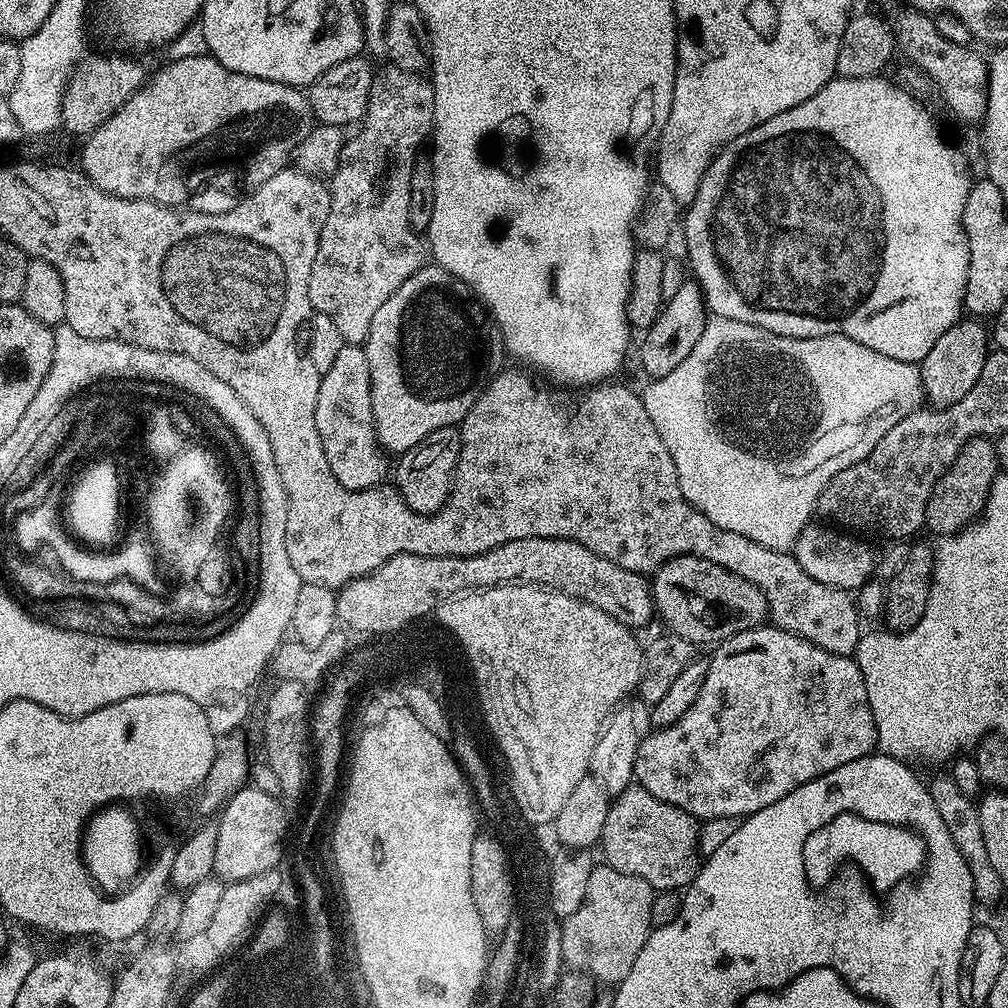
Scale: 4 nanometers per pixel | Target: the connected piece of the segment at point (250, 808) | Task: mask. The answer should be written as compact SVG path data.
M238 789L218 816L215 875L231 882L260 874L260 868L268 868L276 860L276 852L280 852L276 840L280 840L281 827L280 808L268 796L260 796L258 790Z

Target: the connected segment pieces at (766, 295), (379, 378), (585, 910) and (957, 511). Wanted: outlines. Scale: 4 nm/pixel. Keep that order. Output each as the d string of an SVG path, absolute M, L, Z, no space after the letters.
M880 74L868 77L844 77L837 75L829 84L822 86L822 90L818 90L818 94L814 94L814 98L806 98L806 102L802 102L798 106L794 106L766 122L762 122L762 126L754 126L754 130L734 138L734 142L727 144L712 159L706 174L700 179L698 194L694 194L694 198L687 201L686 211L682 216L682 236L684 232L684 244L688 247L686 264L690 269L691 275L692 272L696 275L693 276L695 283L699 284L700 289L704 291L704 302L707 304L708 311L712 316L734 318L734 322L746 322L750 326L758 326L762 330L770 330L774 334L793 336L794 338L818 338L819 336L854 338L854 342L858 342L862 346L870 346L870 350L878 350L878 354L886 354L886 358L898 358L902 362L915 366L919 365L920 361L926 358L926 354L930 354L934 342L938 342L938 338L942 338L942 334L946 334L946 330L950 330L950 326L954 326L956 321L961 319L964 307L964 291L966 290L966 274L970 266L968 239L962 226L962 210L966 206L966 194L972 189L974 180L973 177L968 177L968 164L964 161L963 154L958 149L951 148L944 141L944 136L940 133L939 126L932 121L931 114L906 89L899 88L898 85L891 84L890 81L883 80L883 78L884 76Z
M432 262L429 265L429 268L428 265L421 266L413 276L406 278L406 282L402 282L402 286L398 286L398 290L394 290L394 294L390 294L390 298L386 298L386 302L382 302L378 314L374 314L370 322L368 339L362 345L366 354L366 362L370 366L370 406L374 414L376 437L380 447L388 454L408 452L423 436L434 434L434 430L459 425L460 421L466 418L466 414L470 414L474 402L478 402L480 393L487 388L488 381L501 367L500 359L505 359L506 356L504 342L500 339L500 331L496 329L496 323L488 315L488 309L477 300L475 292L466 286L466 282L462 282L457 276L441 268L439 264Z
M607 866L593 867L590 874L590 882L586 885L586 898L574 914L563 917L560 929L561 944L560 955L563 963L568 963L569 969L580 974L601 980L604 984L619 986L622 978L630 974L630 966L634 966L634 958L638 958L638 950L646 946L648 935L652 933L653 927L650 920L651 902L654 889L642 878L622 874L618 870Z
M975 436L958 454L958 458L942 474L942 478L934 486L934 494L930 494L930 502L926 502L926 524L930 529L938 532L939 537L955 536L956 533L964 529L967 524L972 523L981 512L984 511L988 501L988 492L992 489L992 484L1001 471L999 458L996 456L993 441L987 436Z

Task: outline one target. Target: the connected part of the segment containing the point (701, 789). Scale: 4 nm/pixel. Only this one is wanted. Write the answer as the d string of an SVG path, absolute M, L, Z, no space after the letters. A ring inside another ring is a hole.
M775 626L751 628L742 634L734 634L728 640L721 640L715 645L716 653L708 660L706 682L702 682L702 691L694 698L694 706L678 718L678 722L667 728L652 730L646 739L638 746L638 754L634 758L634 780L650 790L654 798L662 802L670 802L682 810L686 810L697 821L703 822L710 818L747 818L758 810L778 802L778 798L786 798L790 790L798 790L806 782L814 778L822 778L822 774L830 774L830 770L838 770L838 766L846 766L846 762L854 762L863 756L873 755L877 751L876 723L870 710L872 699L866 694L866 682L862 678L859 663L852 656L830 654L818 646L814 646L806 638L795 636Z

